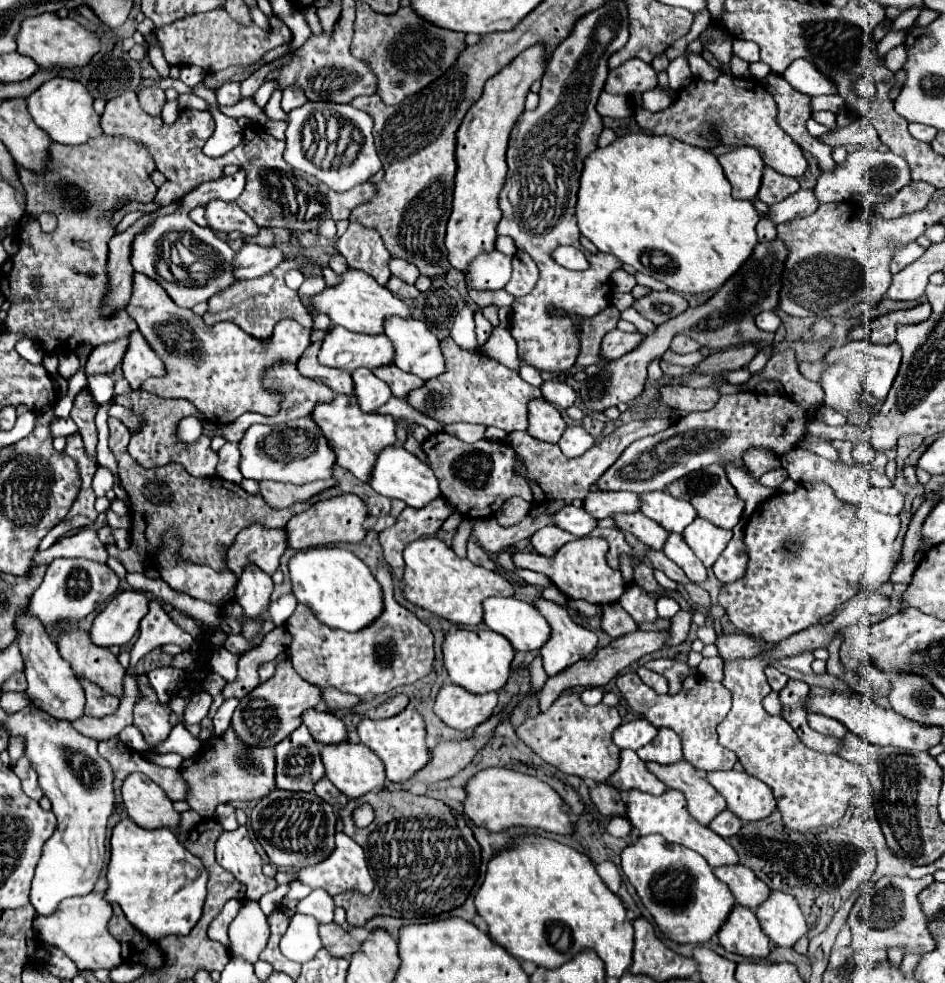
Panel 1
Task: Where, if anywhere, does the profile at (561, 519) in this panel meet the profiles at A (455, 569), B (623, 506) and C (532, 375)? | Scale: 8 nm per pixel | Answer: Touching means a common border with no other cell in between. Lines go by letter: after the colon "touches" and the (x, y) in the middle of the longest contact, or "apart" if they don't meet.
A: apart
B: touches (590, 514)
C: apart

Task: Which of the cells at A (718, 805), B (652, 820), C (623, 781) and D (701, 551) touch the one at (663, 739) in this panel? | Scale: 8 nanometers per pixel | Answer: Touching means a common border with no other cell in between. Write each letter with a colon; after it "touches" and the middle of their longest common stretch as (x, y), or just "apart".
A: touches (664, 764)
B: apart
C: touches (640, 757)
D: apart

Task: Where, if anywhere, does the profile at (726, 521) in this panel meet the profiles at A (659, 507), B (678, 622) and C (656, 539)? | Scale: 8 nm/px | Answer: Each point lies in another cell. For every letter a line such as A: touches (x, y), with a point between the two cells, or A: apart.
A: touches (694, 508)
B: apart
C: apart

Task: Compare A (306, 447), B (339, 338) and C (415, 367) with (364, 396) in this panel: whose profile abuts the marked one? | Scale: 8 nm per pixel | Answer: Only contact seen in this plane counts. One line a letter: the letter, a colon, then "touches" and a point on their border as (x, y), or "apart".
A: apart
B: touches (364, 368)
C: apart

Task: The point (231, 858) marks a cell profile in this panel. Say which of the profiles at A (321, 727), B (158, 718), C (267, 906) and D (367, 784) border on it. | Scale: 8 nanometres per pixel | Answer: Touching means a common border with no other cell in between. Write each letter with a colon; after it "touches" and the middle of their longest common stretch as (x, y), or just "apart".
A: apart
B: apart
C: touches (268, 892)
D: apart

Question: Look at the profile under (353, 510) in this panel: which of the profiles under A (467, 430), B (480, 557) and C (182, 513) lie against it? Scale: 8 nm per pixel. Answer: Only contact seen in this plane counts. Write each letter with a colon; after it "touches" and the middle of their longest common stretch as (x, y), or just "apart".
A: apart
B: apart
C: touches (296, 514)

